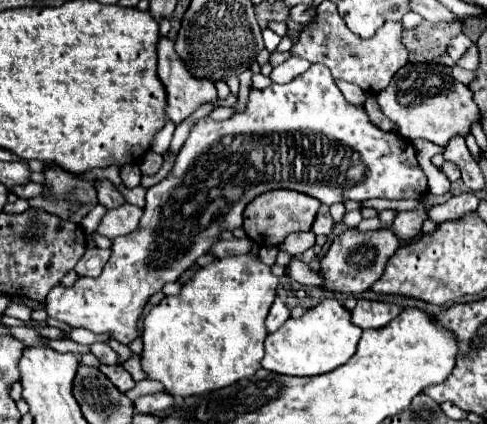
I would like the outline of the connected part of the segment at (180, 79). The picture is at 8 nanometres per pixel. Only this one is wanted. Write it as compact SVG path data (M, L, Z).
M162 37L158 43L158 79L168 93L166 115L174 125L188 119L202 103L218 99L212 81L198 81L186 69L186 63L180 63L174 43L168 37Z

